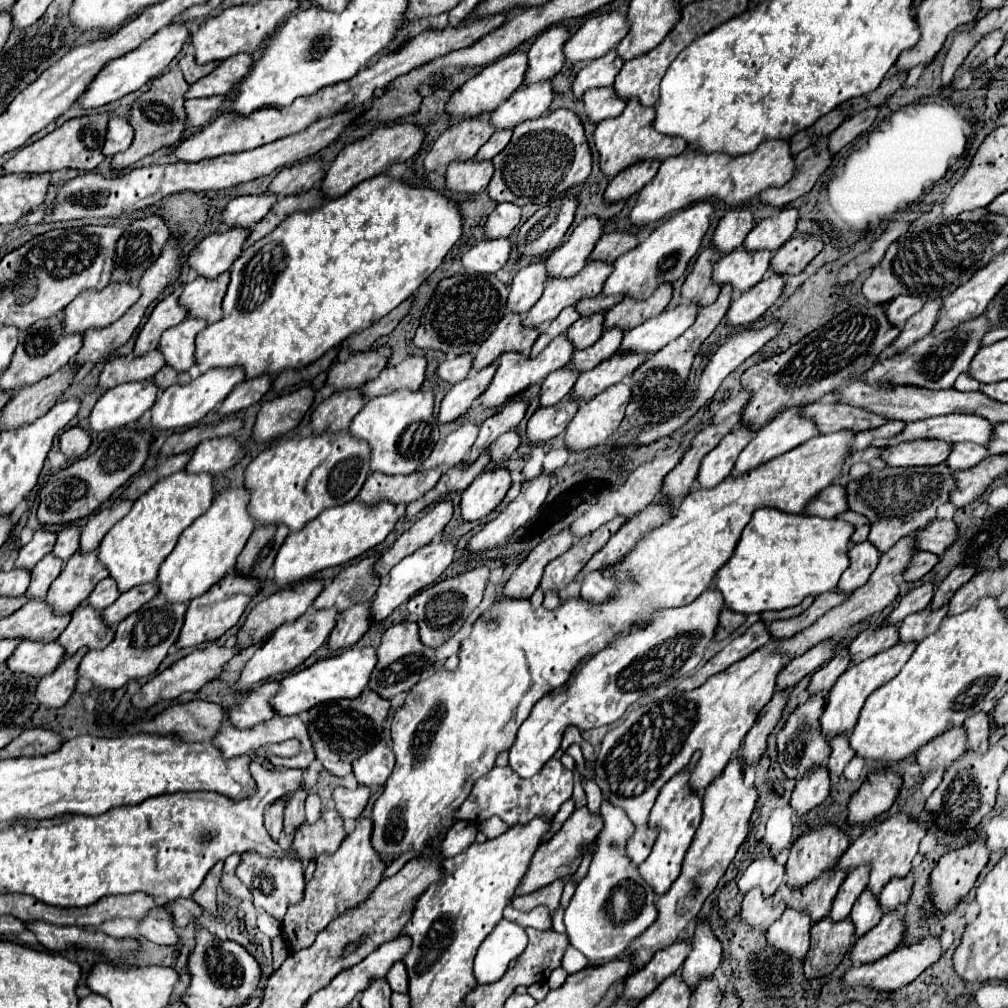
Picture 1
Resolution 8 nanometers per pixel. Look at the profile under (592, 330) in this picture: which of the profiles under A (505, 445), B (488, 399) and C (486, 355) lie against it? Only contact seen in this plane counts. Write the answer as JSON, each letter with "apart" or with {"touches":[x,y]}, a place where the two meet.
{"A":"apart","B":{"touches":[571,341]},"C":"apart"}

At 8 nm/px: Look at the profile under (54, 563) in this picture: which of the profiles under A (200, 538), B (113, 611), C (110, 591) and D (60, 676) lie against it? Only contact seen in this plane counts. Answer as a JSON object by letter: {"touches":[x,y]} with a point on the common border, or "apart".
{"A":"apart","B":"apart","C":"apart","D":"apart"}

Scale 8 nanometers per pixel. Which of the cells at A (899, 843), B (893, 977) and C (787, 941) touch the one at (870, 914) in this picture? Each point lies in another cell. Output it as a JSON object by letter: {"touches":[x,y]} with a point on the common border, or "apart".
{"A":{"touches":[872,891]},"B":"apart","C":"apart"}

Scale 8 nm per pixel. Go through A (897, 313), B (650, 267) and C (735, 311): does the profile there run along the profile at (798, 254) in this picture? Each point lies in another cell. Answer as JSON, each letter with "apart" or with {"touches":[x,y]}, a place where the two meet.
{"A":"apart","B":"apart","C":{"touches":[778,273]}}

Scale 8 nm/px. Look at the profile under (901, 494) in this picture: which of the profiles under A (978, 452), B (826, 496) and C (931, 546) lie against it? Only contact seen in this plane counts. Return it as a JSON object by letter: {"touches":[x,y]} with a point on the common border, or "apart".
{"A":{"touches":[948,467]},"B":{"touches":[845,498]},"C":{"touches":[923,525]}}

